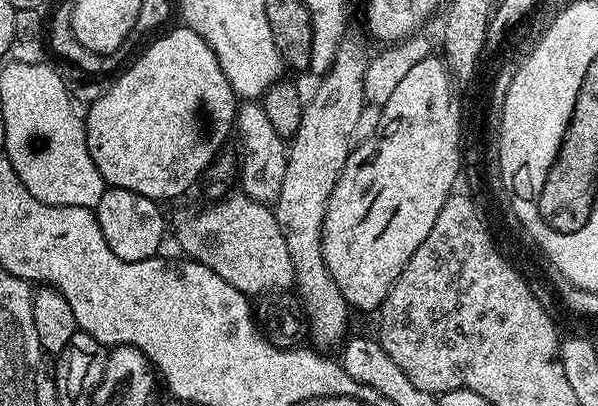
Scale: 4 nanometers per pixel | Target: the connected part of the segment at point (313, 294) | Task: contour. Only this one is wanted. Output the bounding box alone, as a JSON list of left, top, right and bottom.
[274,36,370,348]

